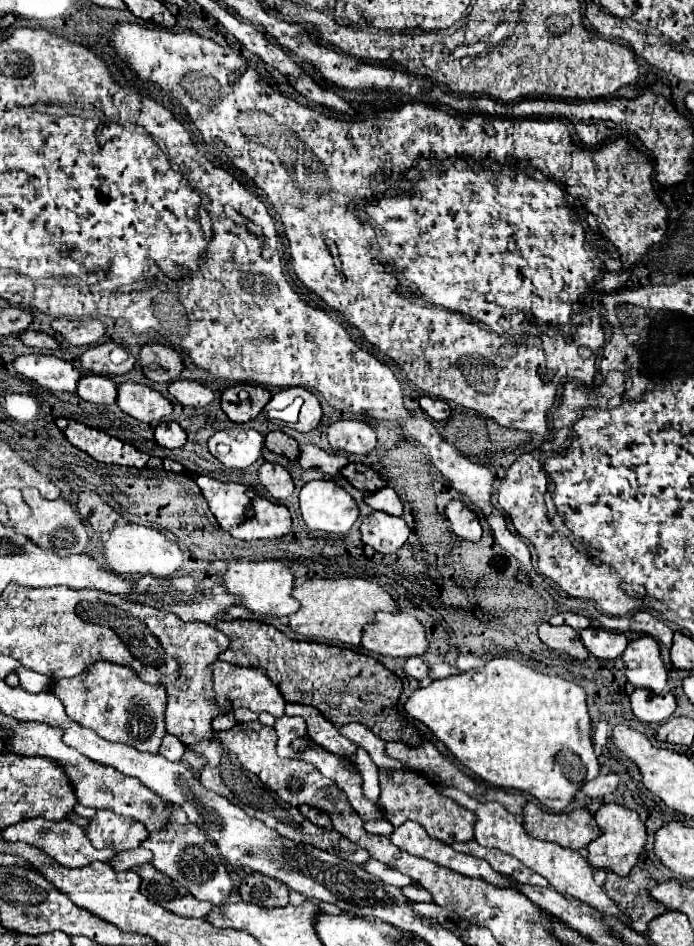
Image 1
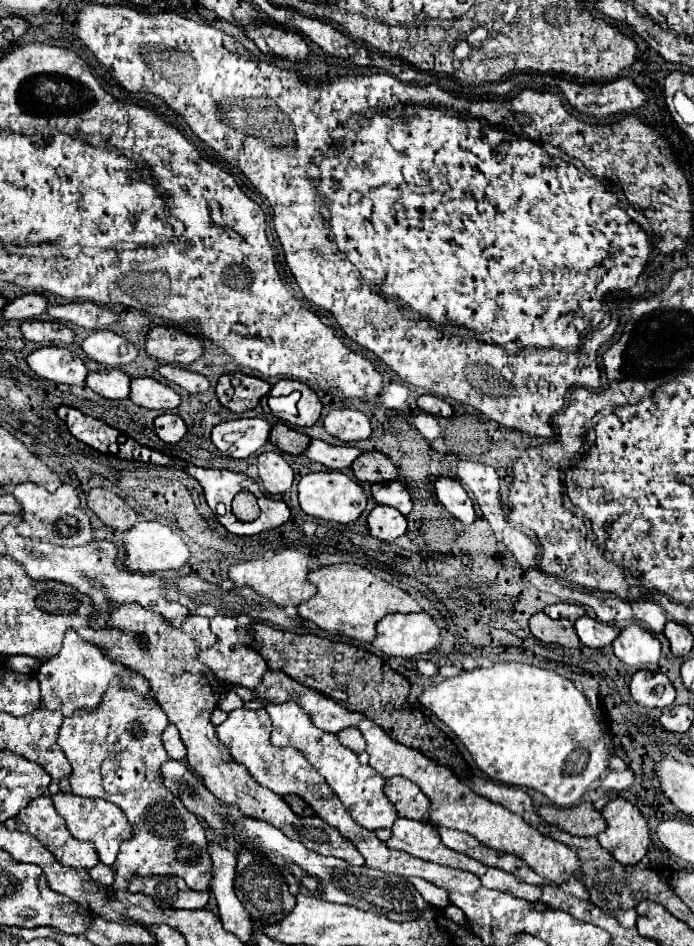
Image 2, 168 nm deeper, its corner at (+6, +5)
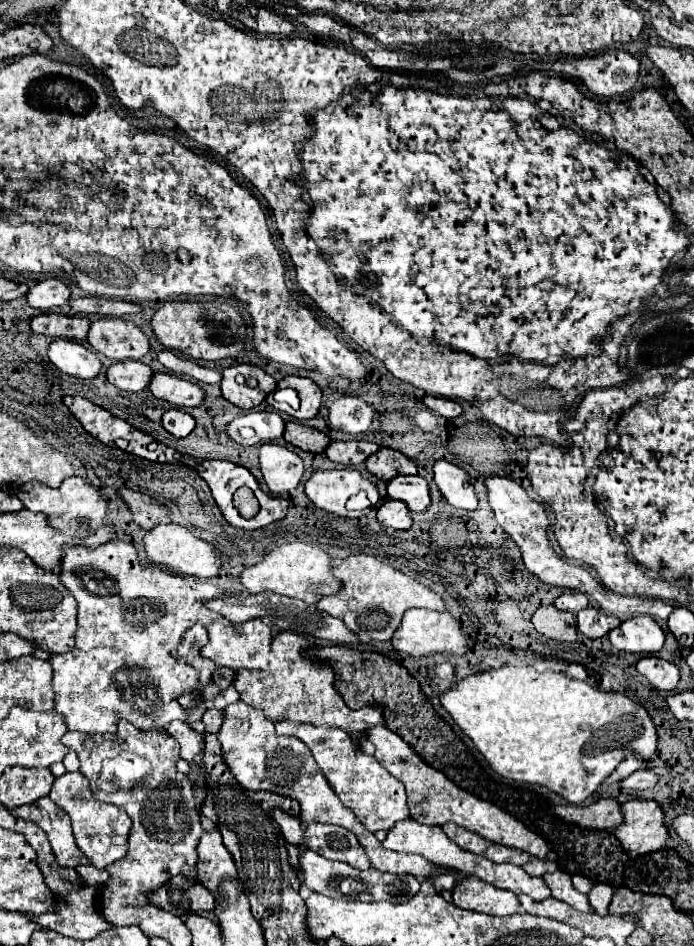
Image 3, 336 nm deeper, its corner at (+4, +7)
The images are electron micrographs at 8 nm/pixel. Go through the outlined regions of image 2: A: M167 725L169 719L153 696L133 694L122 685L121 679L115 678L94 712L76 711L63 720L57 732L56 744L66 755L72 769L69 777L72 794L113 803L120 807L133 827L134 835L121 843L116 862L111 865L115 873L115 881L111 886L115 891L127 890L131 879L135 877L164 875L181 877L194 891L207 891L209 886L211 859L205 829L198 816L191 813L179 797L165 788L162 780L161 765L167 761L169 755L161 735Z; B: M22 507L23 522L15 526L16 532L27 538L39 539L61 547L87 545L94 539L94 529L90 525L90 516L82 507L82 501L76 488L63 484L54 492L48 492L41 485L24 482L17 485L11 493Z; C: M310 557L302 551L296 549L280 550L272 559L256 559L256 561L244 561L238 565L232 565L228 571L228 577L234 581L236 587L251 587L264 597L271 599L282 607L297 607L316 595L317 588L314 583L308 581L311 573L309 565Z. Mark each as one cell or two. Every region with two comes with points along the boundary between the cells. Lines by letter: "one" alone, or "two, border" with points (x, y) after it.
A: one
B: one
C: one

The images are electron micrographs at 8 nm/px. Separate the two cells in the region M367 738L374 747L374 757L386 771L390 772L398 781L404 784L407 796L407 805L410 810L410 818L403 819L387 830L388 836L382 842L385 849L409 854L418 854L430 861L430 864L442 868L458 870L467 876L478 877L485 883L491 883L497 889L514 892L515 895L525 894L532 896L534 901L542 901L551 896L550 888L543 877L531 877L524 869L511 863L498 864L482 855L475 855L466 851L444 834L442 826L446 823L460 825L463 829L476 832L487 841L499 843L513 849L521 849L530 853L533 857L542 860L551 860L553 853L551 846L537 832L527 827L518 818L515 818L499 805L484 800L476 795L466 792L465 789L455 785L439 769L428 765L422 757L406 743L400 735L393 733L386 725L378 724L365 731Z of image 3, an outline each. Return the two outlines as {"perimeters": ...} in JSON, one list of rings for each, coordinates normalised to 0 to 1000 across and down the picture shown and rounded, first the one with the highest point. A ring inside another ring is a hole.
{"perimeters":[[[[545,765],[533,768],[530,773],[526,773],[524,780],[542,790],[539,800],[545,807],[582,829],[591,865],[617,873],[640,873],[643,870],[654,870],[667,876],[690,881],[702,889],[739,897],[751,897],[775,908],[794,909],[797,907],[794,894],[774,879],[765,877],[728,855],[722,855],[719,851],[656,830],[633,813],[610,804],[592,788],[585,785],[576,777],[566,775],[556,766]]],[[[581,866],[568,871],[565,876],[558,877],[559,884],[550,890],[555,897],[589,903],[602,903],[608,907],[620,910],[620,913],[631,914],[637,918],[660,920],[673,926],[689,927],[699,933],[707,933],[716,940],[726,940],[741,943],[742,946],[756,945],[767,947],[769,952],[781,952],[794,947],[793,939],[787,936],[782,927],[765,927],[755,919],[738,914],[736,912],[718,913],[695,904],[684,904],[679,900],[671,900],[640,882],[637,873],[617,873],[602,870],[598,866]]]]}

